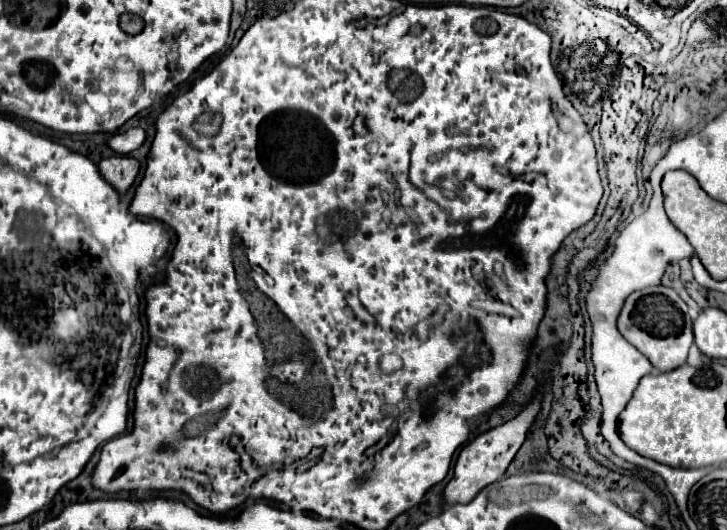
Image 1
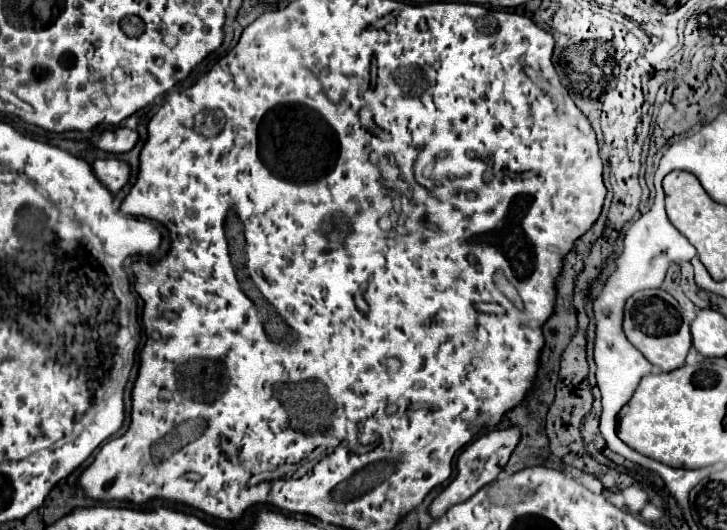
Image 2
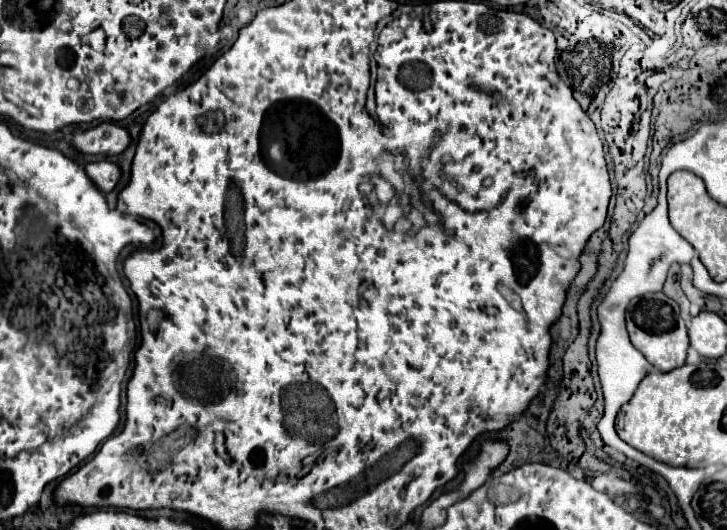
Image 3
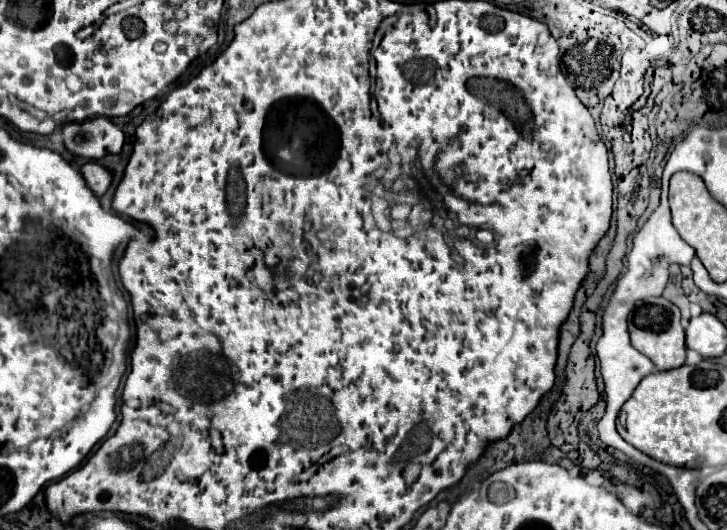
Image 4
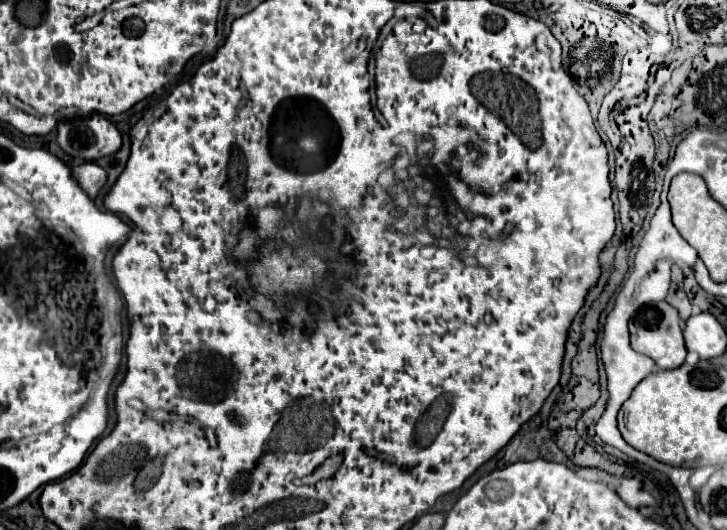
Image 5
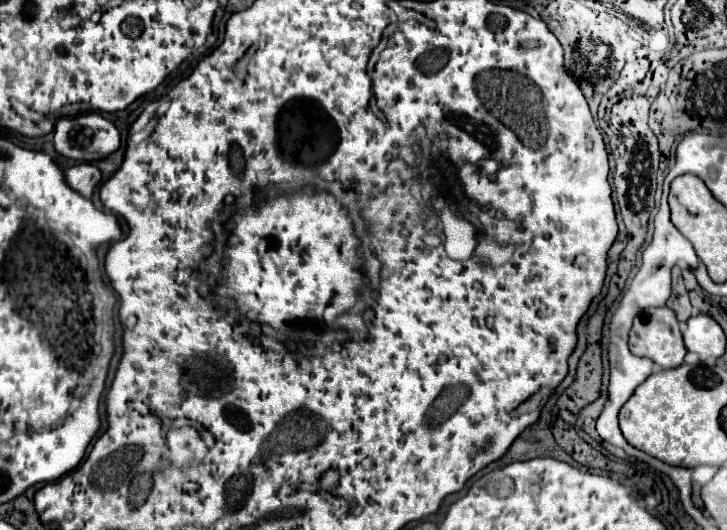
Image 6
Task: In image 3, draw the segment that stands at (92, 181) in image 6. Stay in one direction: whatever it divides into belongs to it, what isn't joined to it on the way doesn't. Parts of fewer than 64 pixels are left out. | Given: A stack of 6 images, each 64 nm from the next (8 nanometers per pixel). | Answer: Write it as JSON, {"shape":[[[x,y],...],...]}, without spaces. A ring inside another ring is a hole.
{"shape":[[[110,160],[92,162],[92,164],[86,166],[86,172],[88,172],[88,176],[94,180],[94,184],[98,184],[98,188],[100,188],[104,194],[112,192],[112,190],[118,186],[120,174],[122,174],[120,168],[118,168],[118,164],[110,162]]]}

